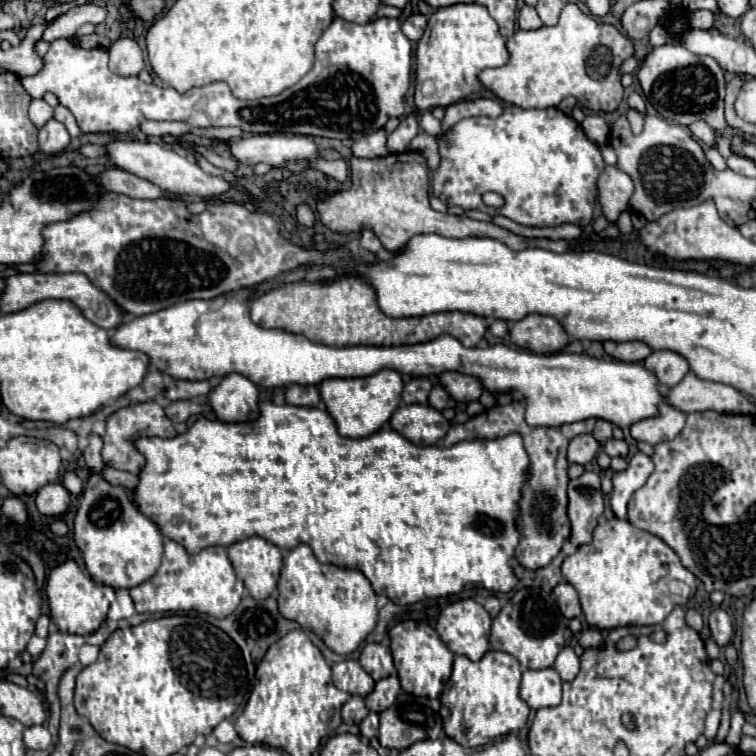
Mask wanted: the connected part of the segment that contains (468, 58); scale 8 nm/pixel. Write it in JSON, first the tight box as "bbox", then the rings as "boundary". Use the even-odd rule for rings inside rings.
{"bbox":[415,4,509,110],"boundary":[[[453,4],[431,14],[423,38],[415,50],[415,106],[429,110],[449,106],[483,90],[479,74],[487,68],[499,68],[509,62],[505,38],[497,22],[481,4]]]}

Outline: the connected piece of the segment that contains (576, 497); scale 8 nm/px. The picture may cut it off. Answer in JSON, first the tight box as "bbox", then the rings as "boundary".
{"bbox":[569,472,603,546],"boundary":[[[583,472],[577,480],[569,482],[569,520],[571,542],[575,546],[587,544],[591,532],[597,526],[597,518],[603,514],[603,492],[597,472]]]}

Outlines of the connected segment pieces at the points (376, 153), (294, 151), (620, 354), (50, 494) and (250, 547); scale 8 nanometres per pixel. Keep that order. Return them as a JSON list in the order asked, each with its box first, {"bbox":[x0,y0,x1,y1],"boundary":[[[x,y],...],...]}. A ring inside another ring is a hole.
[{"bbox":[351,130,389,158],"boundary":[[[377,130],[369,136],[363,136],[363,138],[355,140],[355,144],[351,146],[351,152],[357,158],[379,158],[379,156],[389,154],[385,142],[387,142],[385,130]]]},{"bbox":[229,134,317,172],"boundary":[[[255,134],[243,136],[229,142],[233,158],[245,166],[255,166],[259,162],[271,164],[275,168],[287,168],[291,172],[301,172],[309,168],[307,160],[315,160],[317,144],[309,136],[289,136],[289,134]]]},{"bbox":[603,342,651,362],"boundary":[[[605,342],[603,344],[605,352],[621,362],[643,362],[649,354],[651,348],[645,342]]]},{"bbox":[35,482,69,516],"boundary":[[[51,482],[51,484],[45,484],[37,492],[35,502],[37,502],[37,510],[41,514],[61,516],[69,506],[69,492],[59,482]]]},{"bbox":[227,536,281,600],"boundary":[[[251,536],[231,544],[227,554],[237,578],[243,580],[253,598],[265,600],[275,592],[281,570],[281,550],[275,544],[259,536]]]}]

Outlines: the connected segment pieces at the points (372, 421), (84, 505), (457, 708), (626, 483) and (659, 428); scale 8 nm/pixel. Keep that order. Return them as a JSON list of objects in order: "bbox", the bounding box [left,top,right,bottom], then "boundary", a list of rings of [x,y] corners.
[{"bbox":[319,370,403,438],"boundary":[[[381,370],[367,378],[329,378],[319,384],[321,400],[327,406],[329,416],[337,422],[337,432],[349,438],[369,436],[387,424],[401,402],[401,390],[403,382],[395,370]]]},{"bbox":[73,434,163,590],"boundary":[[[89,434],[89,444],[83,456],[91,470],[91,478],[83,492],[81,506],[75,514],[73,538],[83,554],[85,568],[97,582],[97,586],[129,590],[149,580],[157,572],[163,554],[163,536],[157,526],[137,510],[131,500],[131,494],[125,488],[113,486],[101,476],[101,470],[105,466],[101,458],[101,446],[101,436]]]},{"bbox":[441,650,529,748],"boundary":[[[489,650],[479,662],[455,656],[453,674],[441,694],[441,718],[449,738],[465,748],[483,746],[497,736],[517,732],[525,726],[529,706],[519,698],[521,664],[507,652]]]},{"bbox":[609,452,653,520],"boundary":[[[635,452],[629,460],[629,466],[623,472],[613,474],[613,478],[611,478],[613,490],[611,490],[609,504],[611,504],[615,518],[623,520],[627,516],[627,502],[631,500],[633,492],[645,484],[645,480],[649,478],[651,472],[653,472],[651,458],[643,452]]]},{"bbox":[631,404,687,444],"boundary":[[[661,404],[661,410],[653,418],[645,418],[641,422],[635,422],[631,426],[631,436],[641,442],[659,444],[665,440],[673,440],[685,426],[687,414],[681,410],[675,410],[669,404]]]}]

